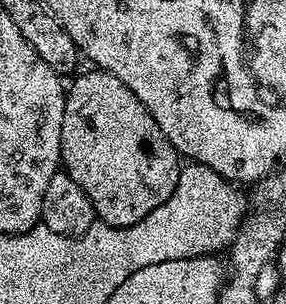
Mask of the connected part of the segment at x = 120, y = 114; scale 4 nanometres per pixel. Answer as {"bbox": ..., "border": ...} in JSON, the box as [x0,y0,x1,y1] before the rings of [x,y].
{"bbox":[61,71,180,229],"border":[[[101,71],[90,72],[94,73],[79,72],[77,76],[73,78],[75,81],[72,82],[71,85],[68,85],[66,106],[64,107],[64,123],[62,124],[61,164],[64,166],[64,172],[66,172],[73,181],[80,183],[84,195],[90,197],[90,202],[94,208],[97,220],[101,222],[101,224],[114,225],[118,229],[123,229],[132,223],[136,223],[140,219],[144,219],[144,215],[156,211],[156,207],[160,207],[160,203],[164,203],[164,199],[168,199],[168,195],[172,195],[172,191],[176,187],[176,179],[178,178],[178,170],[180,168],[180,154],[177,149],[171,147],[169,139],[164,135],[164,131],[160,131],[156,119],[152,119],[152,115],[144,107],[144,103],[140,103],[140,99],[136,99],[136,95],[132,95],[132,91],[128,91],[128,87],[124,87],[124,83],[120,83],[120,79],[116,79],[116,75]]]}

